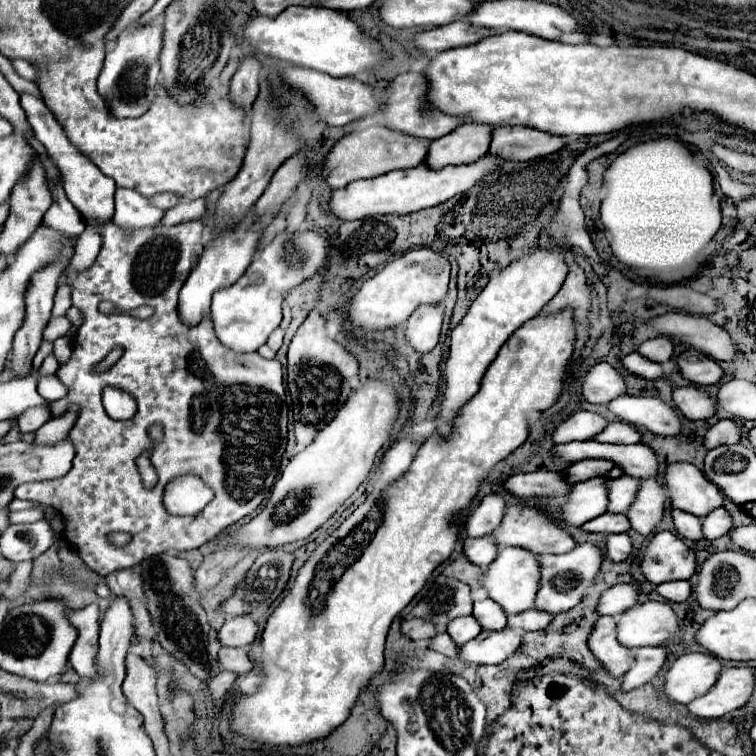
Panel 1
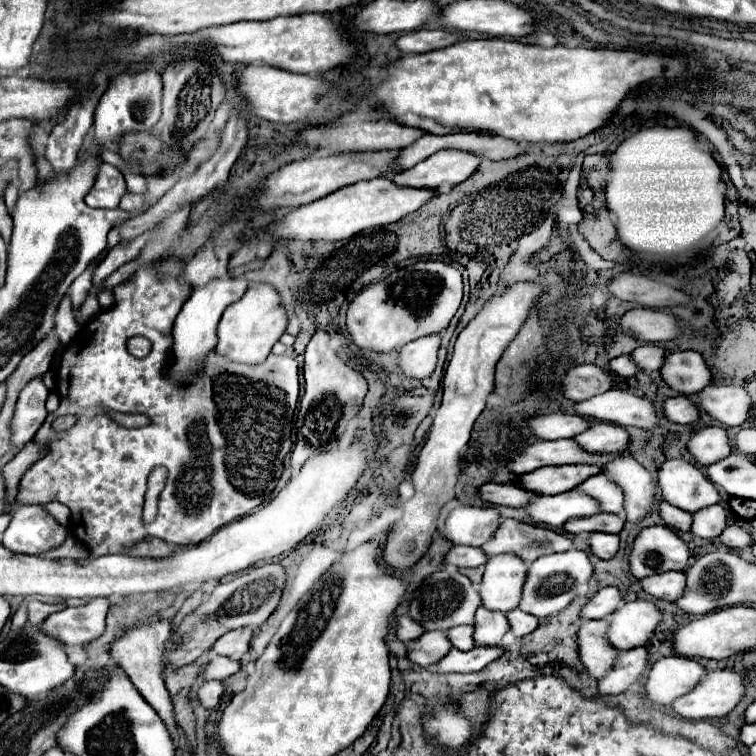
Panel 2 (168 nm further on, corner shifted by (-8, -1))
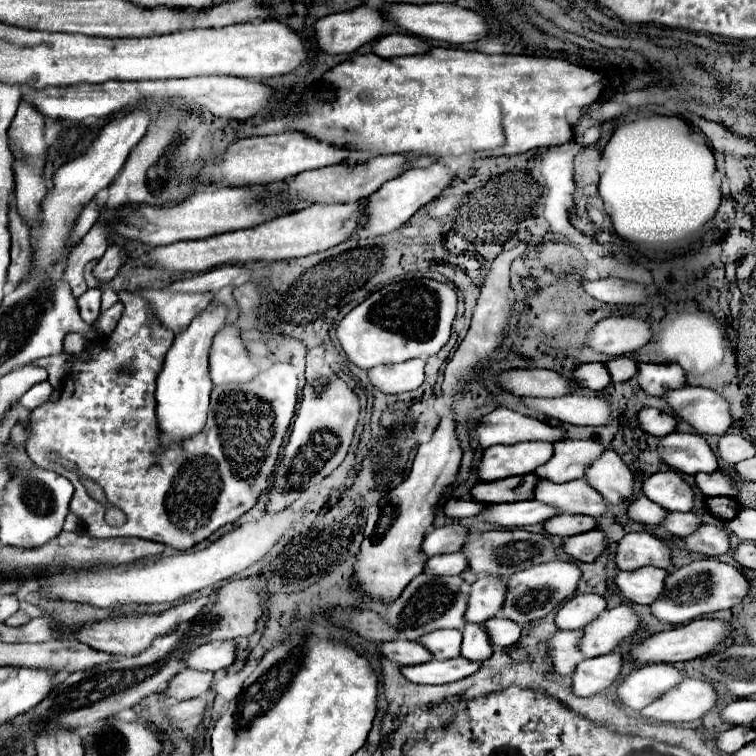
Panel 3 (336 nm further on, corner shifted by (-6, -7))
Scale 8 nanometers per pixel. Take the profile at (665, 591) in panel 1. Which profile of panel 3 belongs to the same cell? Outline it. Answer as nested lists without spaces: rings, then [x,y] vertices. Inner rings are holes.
[[[645,567],[645,569],[637,569],[637,571],[629,571],[629,573],[619,571],[619,575],[615,577],[615,583],[617,583],[621,595],[625,595],[631,603],[651,605],[661,595],[667,575],[669,573],[665,569]]]

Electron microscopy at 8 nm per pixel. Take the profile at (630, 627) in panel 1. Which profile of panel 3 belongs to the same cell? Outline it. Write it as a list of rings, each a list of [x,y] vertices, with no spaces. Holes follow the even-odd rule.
[[[619,605],[615,609],[605,609],[601,617],[591,621],[583,629],[581,651],[585,657],[607,655],[617,649],[627,637],[635,635],[641,627],[641,617],[631,605]]]

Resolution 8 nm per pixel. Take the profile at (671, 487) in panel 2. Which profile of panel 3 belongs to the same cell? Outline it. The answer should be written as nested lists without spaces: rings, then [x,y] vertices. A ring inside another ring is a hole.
[[[673,469],[659,471],[643,481],[643,493],[667,511],[693,511],[695,491],[693,487]]]

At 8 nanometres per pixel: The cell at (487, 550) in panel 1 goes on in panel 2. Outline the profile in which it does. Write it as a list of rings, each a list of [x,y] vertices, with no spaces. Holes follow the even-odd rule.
[[[457,545],[457,547],[451,547],[445,555],[445,565],[453,565],[457,569],[463,569],[463,567],[479,567],[479,565],[485,565],[487,563],[487,555],[477,549],[477,547],[463,547],[463,545]]]

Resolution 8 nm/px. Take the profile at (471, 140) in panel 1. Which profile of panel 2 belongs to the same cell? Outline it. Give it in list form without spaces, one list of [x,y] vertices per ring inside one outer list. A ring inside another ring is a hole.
[[[445,149],[437,151],[429,159],[417,163],[411,169],[405,169],[393,177],[397,185],[405,187],[417,187],[417,189],[439,189],[443,185],[459,185],[479,165],[479,157],[471,155],[467,151],[457,149]]]

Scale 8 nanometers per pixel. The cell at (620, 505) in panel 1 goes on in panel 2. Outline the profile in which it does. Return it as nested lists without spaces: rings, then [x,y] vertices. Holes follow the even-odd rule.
[[[603,473],[593,475],[591,479],[585,479],[583,485],[579,487],[579,491],[583,491],[585,495],[591,495],[601,511],[605,513],[621,513],[623,511],[623,491]]]

